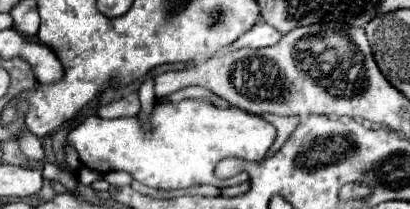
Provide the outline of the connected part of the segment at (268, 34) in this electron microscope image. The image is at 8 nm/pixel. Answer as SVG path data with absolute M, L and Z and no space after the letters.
M257 22L253 30L243 34L233 44L233 48L267 48L267 46L275 46L279 40L281 40L279 30L267 26L265 22Z

